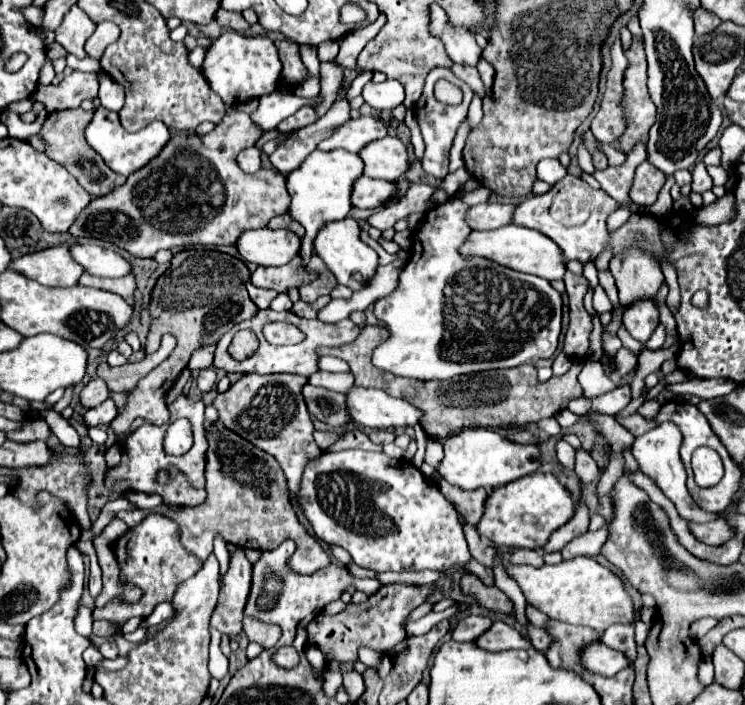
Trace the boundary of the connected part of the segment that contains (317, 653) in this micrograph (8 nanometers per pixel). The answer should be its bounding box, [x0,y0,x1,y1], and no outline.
[305,645,326,676]

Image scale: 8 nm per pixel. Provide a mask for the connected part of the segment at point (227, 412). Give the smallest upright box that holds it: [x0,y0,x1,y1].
[214,374,322,496]

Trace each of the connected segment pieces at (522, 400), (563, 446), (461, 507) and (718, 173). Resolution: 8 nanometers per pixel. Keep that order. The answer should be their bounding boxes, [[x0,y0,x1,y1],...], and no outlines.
[[318,326,583,438],[558,440,576,470],[438,480,488,526],[708,166,727,186]]

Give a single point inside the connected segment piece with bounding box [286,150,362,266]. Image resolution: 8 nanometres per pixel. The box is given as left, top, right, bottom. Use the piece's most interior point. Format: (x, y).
(320, 187)

